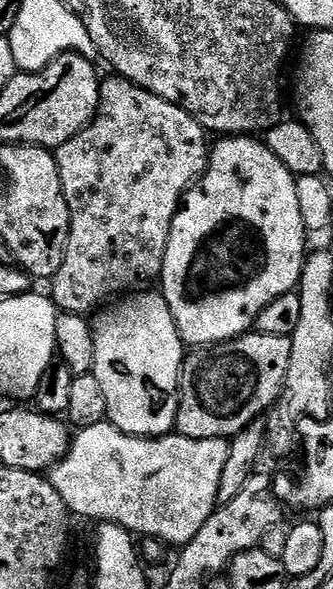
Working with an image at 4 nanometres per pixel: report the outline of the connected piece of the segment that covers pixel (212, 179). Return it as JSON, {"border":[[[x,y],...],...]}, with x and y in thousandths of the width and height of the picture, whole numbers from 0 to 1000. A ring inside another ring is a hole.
{"border":[[[679,229],[646,238],[625,260],[619,289],[607,292],[589,312],[559,323],[559,331],[547,338],[547,350],[529,358],[517,372],[517,392],[505,399],[505,426],[492,433],[492,453],[480,472],[480,496],[489,508],[505,514],[517,528],[517,542],[529,542],[529,555],[541,562],[550,581],[571,589],[628,589],[637,586],[667,586],[676,579],[706,579],[712,572],[727,572],[754,564],[772,553],[781,528],[805,521],[841,501],[880,497],[898,489],[907,475],[907,455],[919,450],[925,421],[919,423],[919,404],[925,394],[913,372],[901,365],[898,340],[892,336],[892,311],[883,294],[817,263],[817,256],[799,246],[796,238],[763,229]]]}

